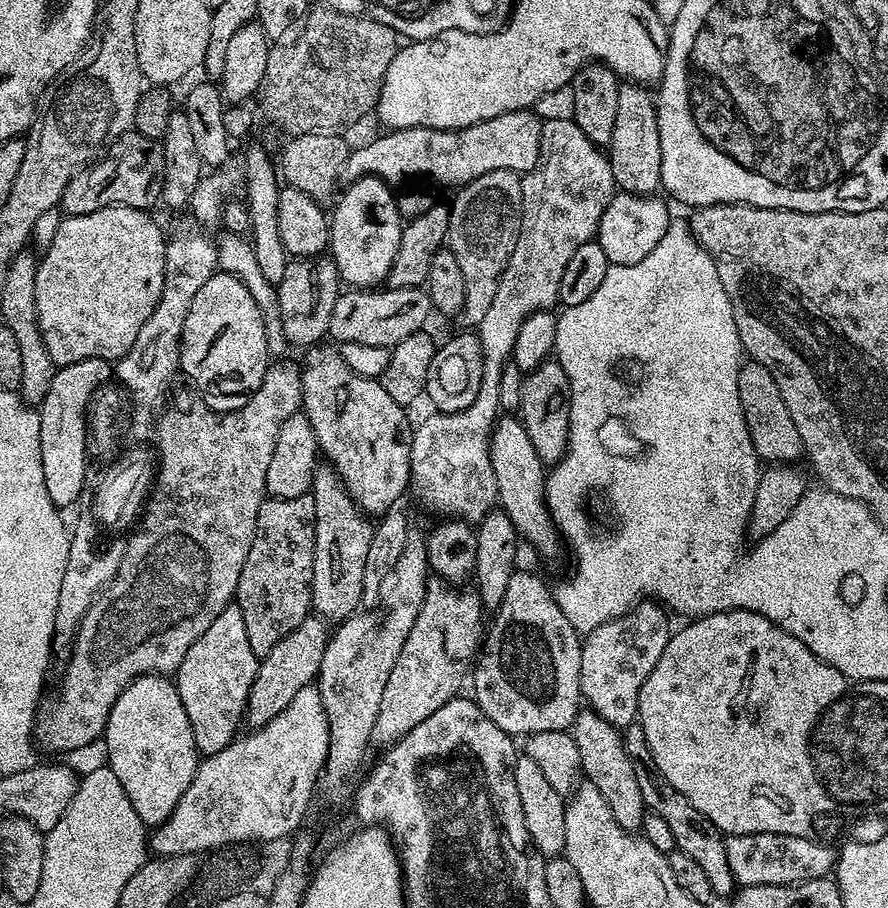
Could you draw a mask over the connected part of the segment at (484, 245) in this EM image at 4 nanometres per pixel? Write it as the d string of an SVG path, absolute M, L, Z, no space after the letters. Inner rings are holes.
M490 170L490 174L482 174L482 178L474 178L474 182L465 184L450 200L446 246L454 258L458 258L462 270L464 305L458 320L464 323L461 325L465 329L475 329L482 322L487 308L494 302L494 294L498 294L498 282L510 262L510 254L514 254L524 221L520 178L519 172Z

